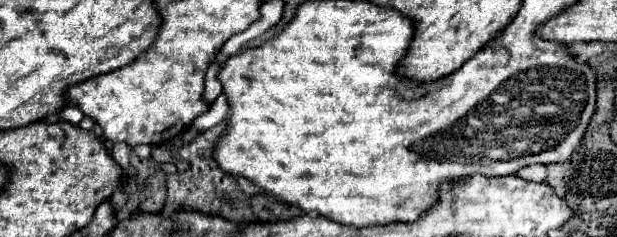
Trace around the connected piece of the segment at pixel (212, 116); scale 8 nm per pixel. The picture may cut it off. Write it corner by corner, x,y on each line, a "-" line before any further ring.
221,93
221,95
213,101
211,109
209,109
207,113
203,113
203,115
191,125
191,129
187,129
187,131
183,133
183,141
189,143
189,141
195,137
195,133
213,127
213,125
225,121
227,117
229,117
229,105
227,105
227,97
225,97
225,93

